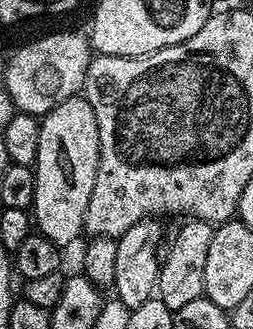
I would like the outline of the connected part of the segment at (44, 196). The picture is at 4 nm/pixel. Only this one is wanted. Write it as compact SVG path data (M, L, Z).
M82 94L61 101L48 115L42 116L37 137L33 201L29 208L33 227L38 234L49 237L61 249L84 234L85 209L93 197L99 164L99 130L97 113Z

